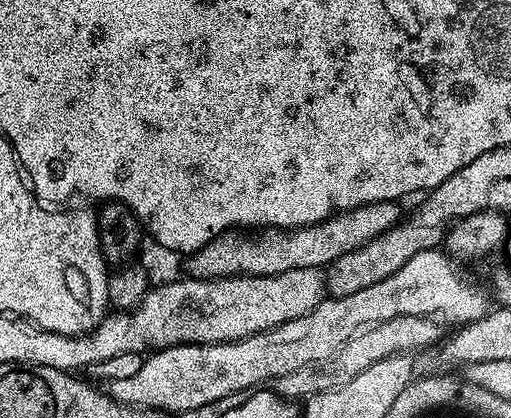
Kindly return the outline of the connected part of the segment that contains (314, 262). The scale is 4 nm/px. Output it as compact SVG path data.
M379 201L348 209L317 225L307 225L305 229L266 229L257 236L260 237L257 241L231 241L228 235L216 237L187 258L187 272L202 281L209 281L215 277L278 275L282 271L327 267L346 255L346 251L354 251L362 247L362 243L370 243L370 239L401 224L400 207L395 201Z

